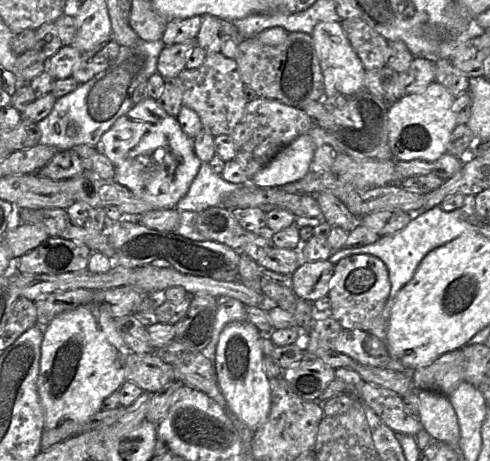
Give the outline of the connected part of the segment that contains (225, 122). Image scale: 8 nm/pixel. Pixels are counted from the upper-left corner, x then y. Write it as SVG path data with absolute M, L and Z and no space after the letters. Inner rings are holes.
M219 52L213 53L207 55L204 62L199 67L195 69L184 68L179 75L168 81L173 81L173 83L178 86L182 95L182 104L194 110L198 114L203 128L208 133L210 133L213 137L231 135L241 119L248 103L243 92L244 82L241 78L235 59L229 59Z

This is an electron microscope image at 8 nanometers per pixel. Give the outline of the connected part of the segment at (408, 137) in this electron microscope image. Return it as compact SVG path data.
M437 81L420 92L404 96L388 109L388 142L393 159L433 162L447 153L450 136L457 126L453 111L455 97Z

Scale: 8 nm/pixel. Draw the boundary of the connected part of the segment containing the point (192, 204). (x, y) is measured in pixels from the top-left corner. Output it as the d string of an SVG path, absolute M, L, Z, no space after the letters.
M202 162L187 194L178 202L176 209L179 212L200 213L211 207L222 206L225 199L242 186L226 181L209 164Z

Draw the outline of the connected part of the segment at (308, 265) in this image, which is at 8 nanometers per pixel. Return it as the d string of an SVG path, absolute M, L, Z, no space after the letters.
M302 261L301 266L290 275L289 285L296 296L313 303L328 295L333 275L332 262Z

